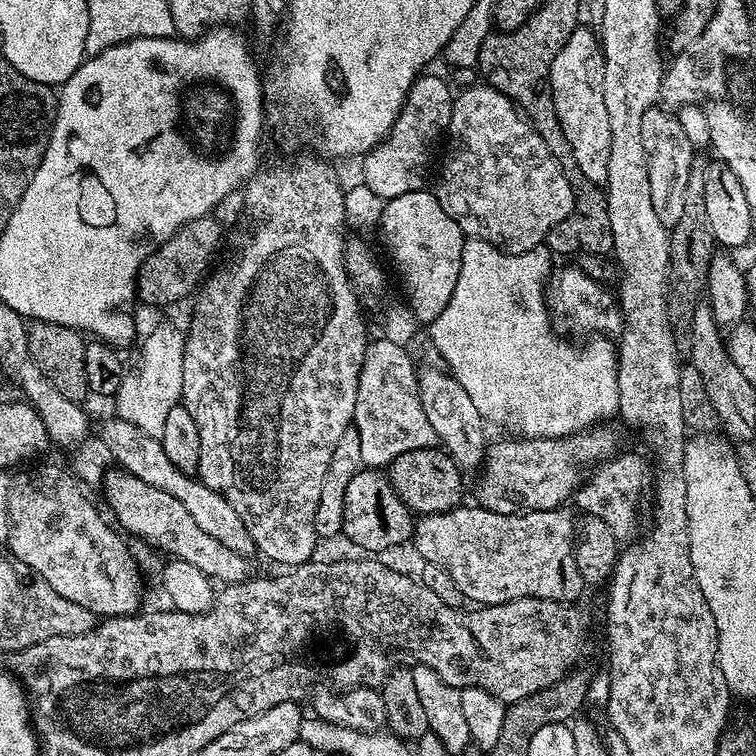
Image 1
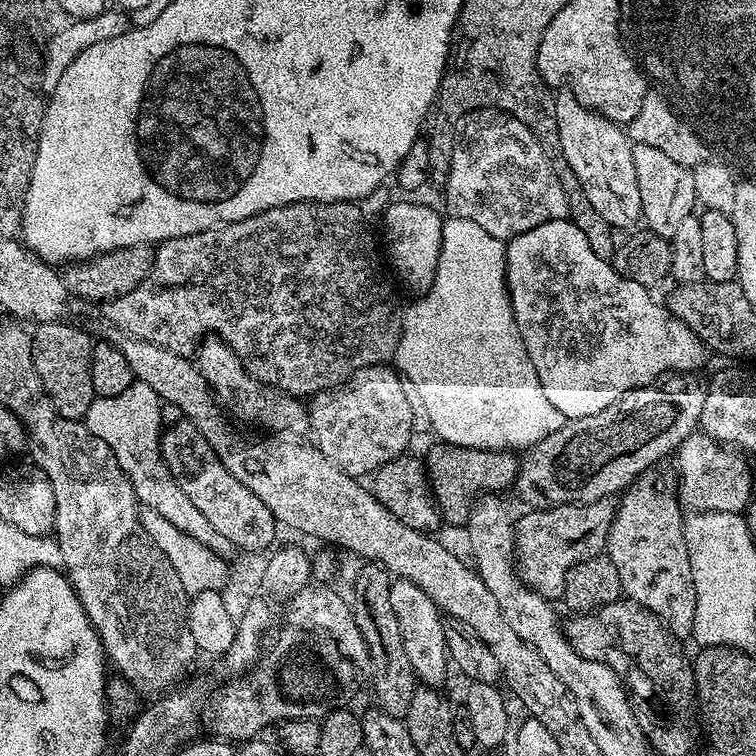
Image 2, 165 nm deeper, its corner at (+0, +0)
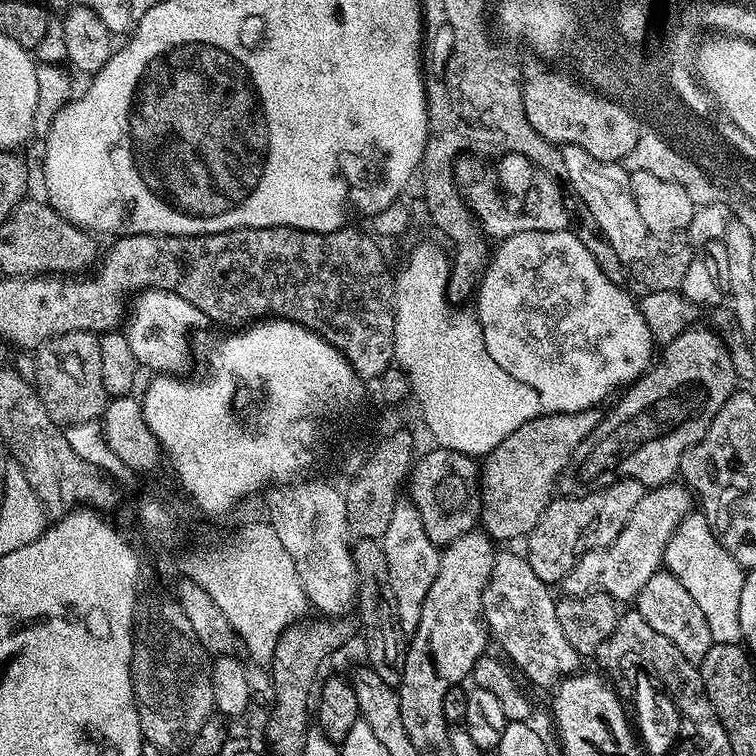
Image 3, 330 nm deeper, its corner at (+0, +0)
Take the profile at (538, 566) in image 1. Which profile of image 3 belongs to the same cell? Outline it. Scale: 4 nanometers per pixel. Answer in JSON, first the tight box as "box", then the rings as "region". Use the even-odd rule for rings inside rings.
{"box":[526,480,645,585],"region":[[[617,480],[610,487],[600,488],[585,496],[553,499],[546,514],[542,514],[538,526],[534,526],[526,538],[526,559],[534,574],[538,574],[544,584],[559,585],[581,556],[593,552],[595,548],[606,548],[614,542],[614,538],[618,538],[645,491],[645,485],[636,480]]]}

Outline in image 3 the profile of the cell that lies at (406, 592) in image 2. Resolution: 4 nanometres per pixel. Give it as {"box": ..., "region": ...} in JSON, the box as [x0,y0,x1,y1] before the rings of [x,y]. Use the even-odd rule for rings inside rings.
{"box":[382,498,441,630],"region":[[[401,498],[390,514],[390,526],[382,537],[386,562],[390,570],[392,599],[396,605],[396,622],[401,629],[415,630],[422,618],[422,606],[430,586],[440,569],[441,549],[426,534],[422,526],[422,514],[412,505],[411,500]]]}

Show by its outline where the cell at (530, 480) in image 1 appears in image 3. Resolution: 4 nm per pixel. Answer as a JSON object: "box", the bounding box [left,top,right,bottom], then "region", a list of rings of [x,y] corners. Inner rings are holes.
{"box":[558,327,738,497],"region":[[[696,327],[685,328],[670,343],[663,345],[661,352],[664,353],[661,356],[659,353],[658,362],[623,393],[625,396],[620,404],[614,405],[612,413],[609,416],[607,413],[599,426],[580,443],[578,450],[574,450],[572,461],[560,475],[558,492],[561,497],[585,496],[600,488],[608,488],[617,480],[636,480],[649,489],[659,488],[679,473],[682,454],[704,437],[710,422],[714,422],[714,414],[722,410],[722,402],[726,402],[738,388],[729,345],[723,344],[710,329]]]}

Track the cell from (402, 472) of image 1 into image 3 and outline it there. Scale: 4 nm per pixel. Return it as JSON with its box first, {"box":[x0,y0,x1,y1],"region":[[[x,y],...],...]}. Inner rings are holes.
{"box":[478,407,599,541],"region":[[[599,407],[581,412],[550,412],[527,420],[482,460],[478,484],[482,489],[479,527],[493,541],[523,541],[538,526],[542,514],[552,505],[558,492],[560,475],[572,461],[574,450],[599,426]]]}

